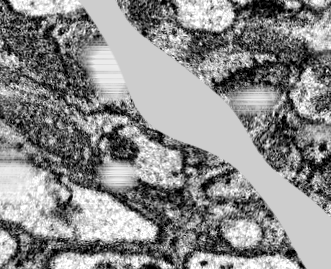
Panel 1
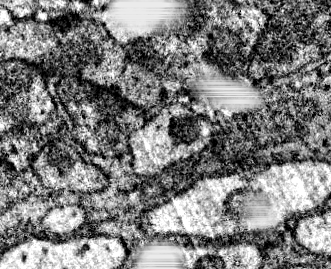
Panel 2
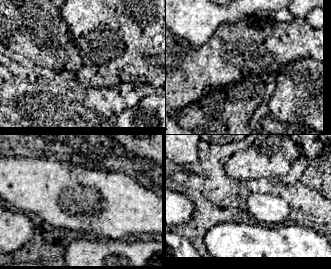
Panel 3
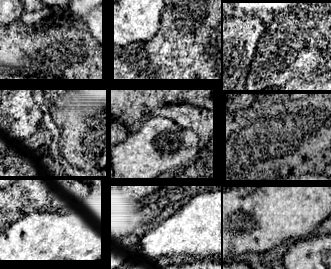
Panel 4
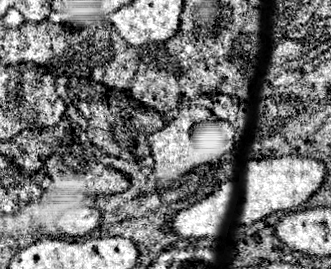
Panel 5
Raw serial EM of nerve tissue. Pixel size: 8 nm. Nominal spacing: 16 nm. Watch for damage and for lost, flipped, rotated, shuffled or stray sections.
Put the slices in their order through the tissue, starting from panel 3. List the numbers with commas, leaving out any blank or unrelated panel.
3, 2, 5, 4, 1

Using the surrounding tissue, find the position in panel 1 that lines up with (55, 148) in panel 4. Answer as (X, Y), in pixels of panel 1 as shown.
(272, 124)

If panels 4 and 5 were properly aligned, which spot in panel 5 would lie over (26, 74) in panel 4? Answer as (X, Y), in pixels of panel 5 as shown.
(54, 74)

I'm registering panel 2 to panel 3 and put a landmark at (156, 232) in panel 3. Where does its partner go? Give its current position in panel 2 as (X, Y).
(170, 235)

